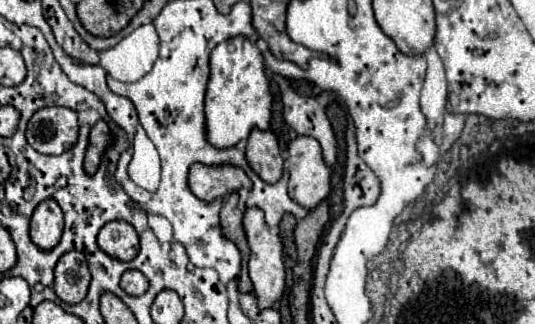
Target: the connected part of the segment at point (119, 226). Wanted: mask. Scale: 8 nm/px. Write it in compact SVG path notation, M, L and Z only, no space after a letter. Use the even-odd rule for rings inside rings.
M111 221L107 223L97 237L99 247L121 261L131 261L139 253L139 237L131 223L127 221Z

